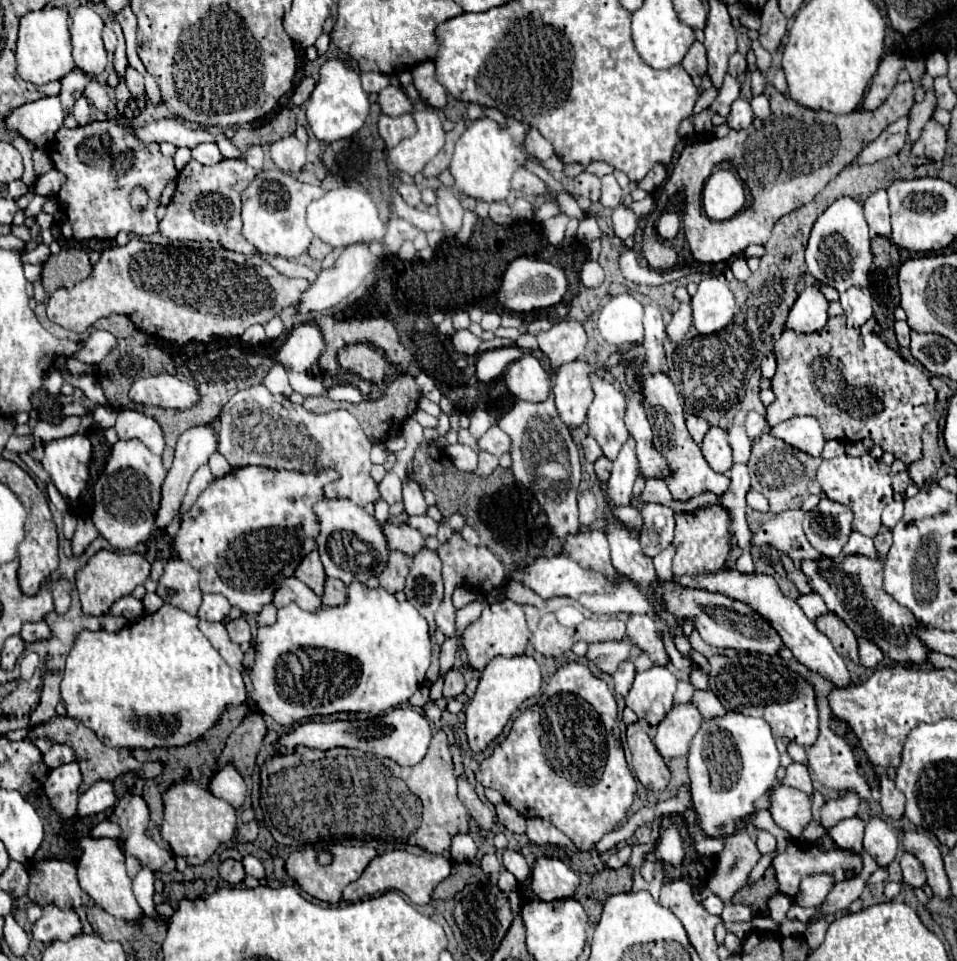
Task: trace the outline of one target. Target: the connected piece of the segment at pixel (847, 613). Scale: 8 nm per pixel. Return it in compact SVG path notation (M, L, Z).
M850 555L844 559L844 563L836 563L834 559L822 559L822 561L802 561L802 573L810 579L814 593L822 595L826 601L828 609L836 613L844 623L856 633L856 637L868 637L872 639L892 661L896 663L924 663L928 655L928 647L924 647L912 633L910 629L914 627L914 617L908 609L900 607L888 593L882 589L882 579L884 579L884 563L880 559L868 559L862 555Z

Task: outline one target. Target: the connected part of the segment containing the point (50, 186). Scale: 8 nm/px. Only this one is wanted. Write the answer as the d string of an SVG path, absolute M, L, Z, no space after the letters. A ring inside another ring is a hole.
M52 169L52 171L44 173L44 175L40 175L40 177L34 181L34 187L32 187L32 189L34 189L36 195L56 197L58 191L60 191L60 187L62 187L62 183L64 183L64 175L62 175L60 171Z

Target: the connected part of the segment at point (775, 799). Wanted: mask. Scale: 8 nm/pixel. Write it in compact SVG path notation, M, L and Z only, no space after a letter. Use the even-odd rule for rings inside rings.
M778 785L770 789L770 815L774 817L776 825L788 831L794 839L798 839L802 829L812 821L810 807L812 801L806 797L806 793L794 787Z

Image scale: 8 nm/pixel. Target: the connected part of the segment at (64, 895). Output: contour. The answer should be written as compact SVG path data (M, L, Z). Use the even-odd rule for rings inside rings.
M58 859L38 861L30 865L28 875L28 897L40 907L52 903L60 909L80 909L90 901L78 885L76 867L72 863Z

